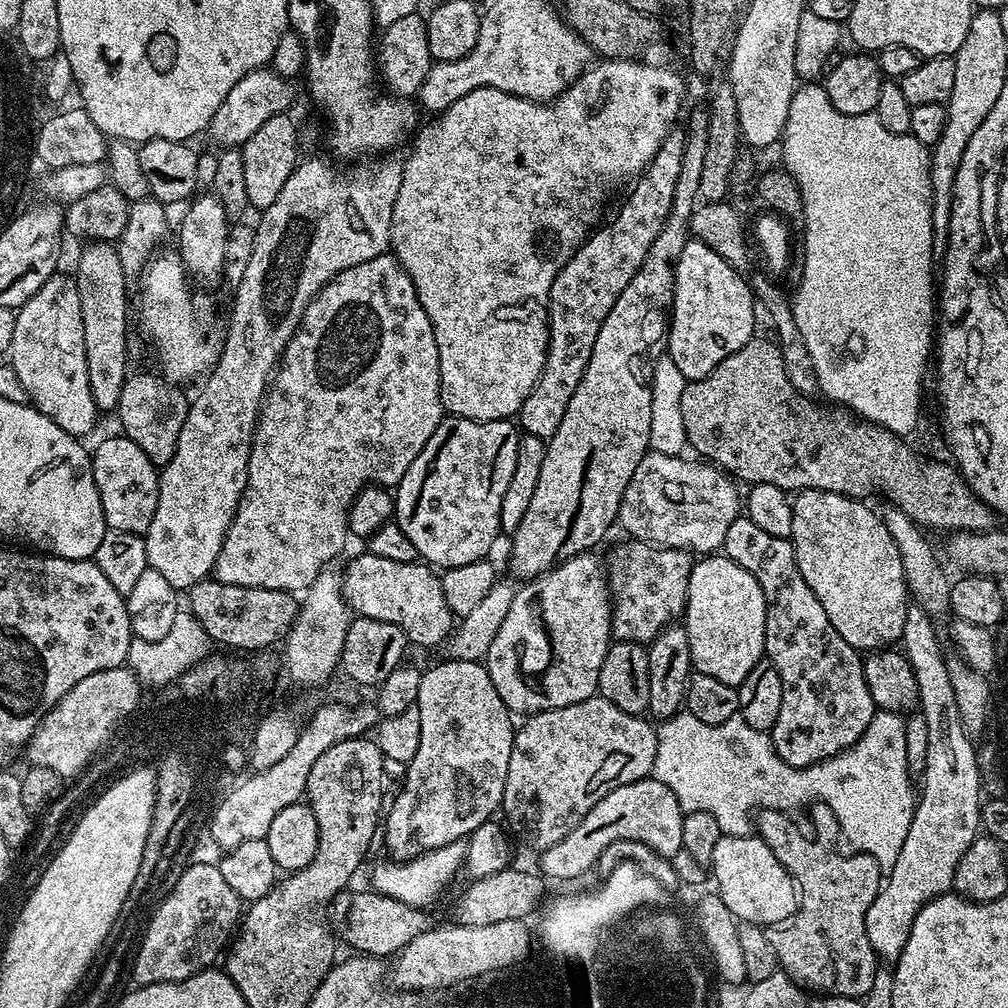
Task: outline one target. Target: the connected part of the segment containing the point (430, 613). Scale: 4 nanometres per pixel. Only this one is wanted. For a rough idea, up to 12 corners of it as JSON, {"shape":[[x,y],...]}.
{"shape":[[365,551],[343,569],[353,613],[390,622],[420,648],[454,617],[427,563]]}

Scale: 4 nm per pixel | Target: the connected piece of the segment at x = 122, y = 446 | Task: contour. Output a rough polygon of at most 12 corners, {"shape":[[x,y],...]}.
{"shape":[[129,436],[91,453],[105,525],[145,533],[160,474]]}

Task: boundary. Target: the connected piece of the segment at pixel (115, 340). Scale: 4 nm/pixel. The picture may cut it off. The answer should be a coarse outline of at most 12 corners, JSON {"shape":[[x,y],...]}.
{"shape":[[87,243],[74,279],[90,392],[115,411],[128,375],[119,249]]}

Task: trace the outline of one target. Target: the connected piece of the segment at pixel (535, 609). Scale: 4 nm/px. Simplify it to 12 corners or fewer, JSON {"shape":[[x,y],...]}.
{"shape":[[581,552],[517,591],[486,657],[512,714],[597,695],[605,565]]}

